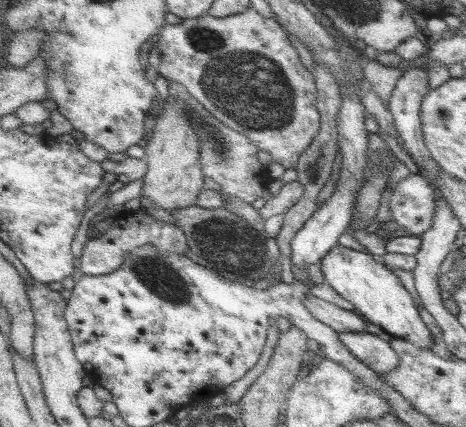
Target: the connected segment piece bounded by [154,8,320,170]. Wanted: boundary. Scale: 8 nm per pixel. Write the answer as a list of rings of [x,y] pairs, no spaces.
[[[247,8],[240,14],[232,16],[225,16],[224,18],[214,18],[208,14],[194,19],[183,19],[182,23],[177,25],[164,24],[162,30],[159,32],[160,37],[154,44],[158,46],[161,53],[161,61],[158,66],[159,76],[164,76],[169,82],[177,82],[181,84],[188,92],[189,95],[198,101],[200,106],[204,107],[212,116],[215,116],[220,122],[223,122],[228,128],[242,134],[248,138],[248,141],[258,149],[258,151],[268,152],[272,158],[273,163],[282,165],[285,170],[294,170],[296,165],[299,165],[299,157],[302,152],[308,149],[312,140],[316,137],[316,133],[320,130],[319,112],[315,105],[317,99],[317,88],[315,87],[315,78],[313,74],[302,65],[298,51],[290,43],[286,31],[278,24],[276,19],[264,18],[258,14],[254,9]]]

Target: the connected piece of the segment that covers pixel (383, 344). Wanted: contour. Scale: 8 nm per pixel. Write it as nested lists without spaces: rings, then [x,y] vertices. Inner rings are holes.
[[[341,332],[338,333],[342,344],[360,362],[380,374],[390,372],[398,364],[398,355],[386,340],[366,332]]]

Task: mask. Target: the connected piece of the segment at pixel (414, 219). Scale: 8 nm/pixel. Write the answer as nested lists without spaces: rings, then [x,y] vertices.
[[[419,174],[400,180],[388,198],[392,221],[400,228],[419,237],[432,226],[436,214],[436,197],[429,182]]]

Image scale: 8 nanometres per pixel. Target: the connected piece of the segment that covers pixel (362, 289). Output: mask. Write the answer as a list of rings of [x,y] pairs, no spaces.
[[[338,244],[331,248],[320,260],[324,273],[324,283],[334,289],[355,308],[355,312],[364,317],[368,323],[380,326],[394,339],[411,342],[418,348],[426,350],[433,346],[435,336],[421,319],[410,292],[404,288],[394,271],[384,264],[379,264],[372,255],[344,247]]]

